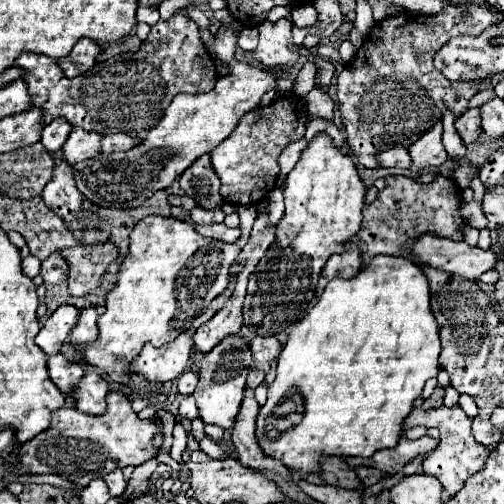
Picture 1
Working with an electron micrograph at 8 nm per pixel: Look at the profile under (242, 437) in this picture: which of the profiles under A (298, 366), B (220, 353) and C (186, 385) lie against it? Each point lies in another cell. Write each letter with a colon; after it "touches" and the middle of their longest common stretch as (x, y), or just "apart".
A: touches (261, 449)
B: touches (239, 407)
C: apart

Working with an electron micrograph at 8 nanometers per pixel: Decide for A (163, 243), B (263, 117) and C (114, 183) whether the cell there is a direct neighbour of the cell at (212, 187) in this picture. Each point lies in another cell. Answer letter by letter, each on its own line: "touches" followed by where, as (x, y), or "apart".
A: apart
B: touches (218, 177)
C: touches (190, 164)

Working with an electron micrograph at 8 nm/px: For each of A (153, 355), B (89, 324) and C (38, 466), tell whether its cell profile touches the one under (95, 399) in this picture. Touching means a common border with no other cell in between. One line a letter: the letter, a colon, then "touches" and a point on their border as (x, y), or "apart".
A: apart
B: apart
C: touches (92, 414)

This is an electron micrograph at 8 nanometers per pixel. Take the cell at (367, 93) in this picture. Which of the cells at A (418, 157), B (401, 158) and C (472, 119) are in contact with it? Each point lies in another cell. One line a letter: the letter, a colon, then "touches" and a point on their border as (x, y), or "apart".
A: touches (423, 134)
B: touches (385, 149)
C: touches (462, 114)

